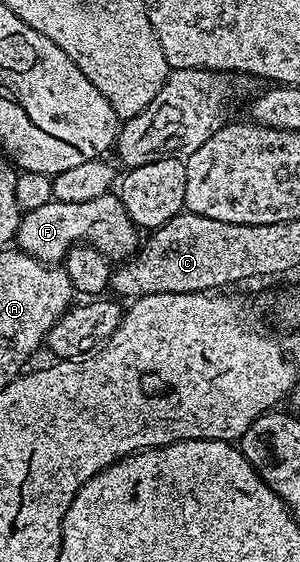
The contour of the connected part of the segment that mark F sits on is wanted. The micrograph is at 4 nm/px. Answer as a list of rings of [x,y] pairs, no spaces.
[[[116,194],[100,195],[92,201],[81,201],[79,205],[58,203],[42,205],[40,209],[24,212],[17,227],[16,246],[25,254],[35,257],[40,263],[57,265],[64,260],[71,248],[88,245],[99,249],[110,261],[124,261],[139,246],[139,229],[133,223]]]

